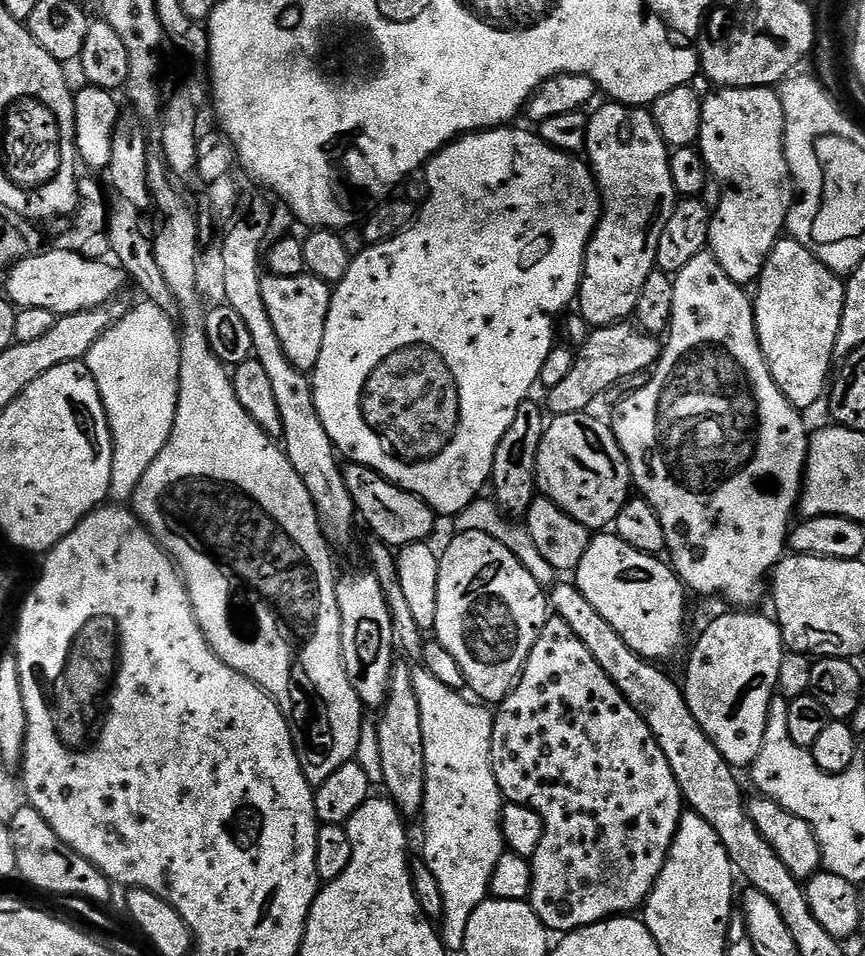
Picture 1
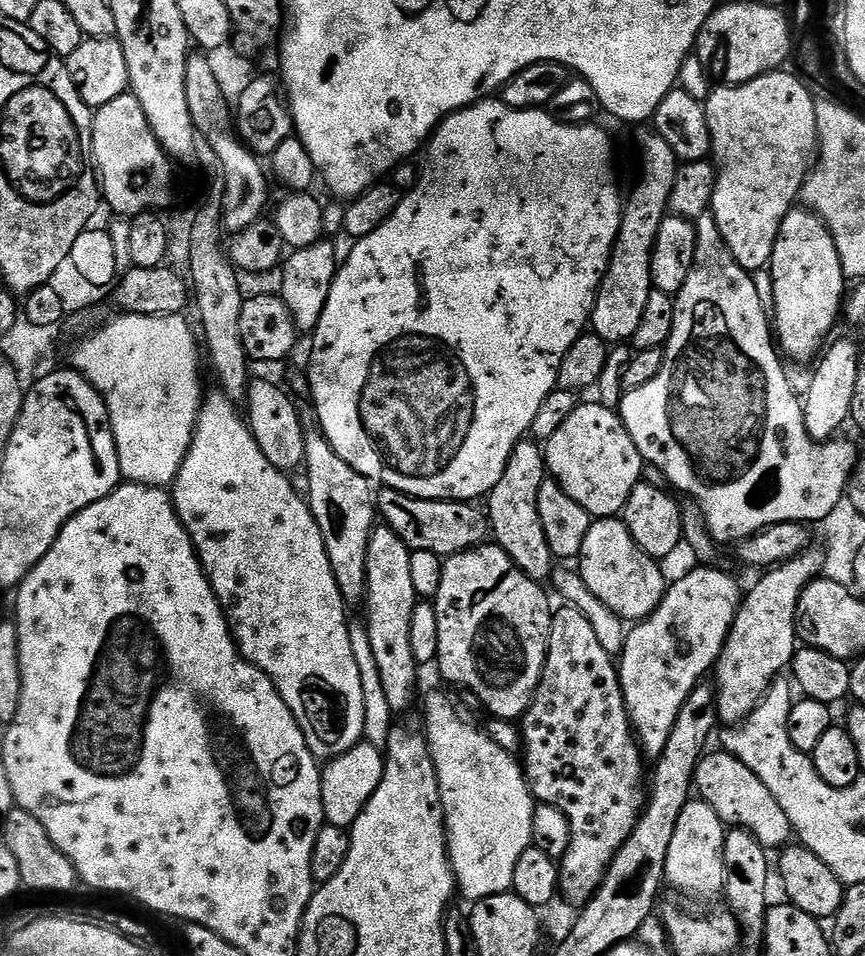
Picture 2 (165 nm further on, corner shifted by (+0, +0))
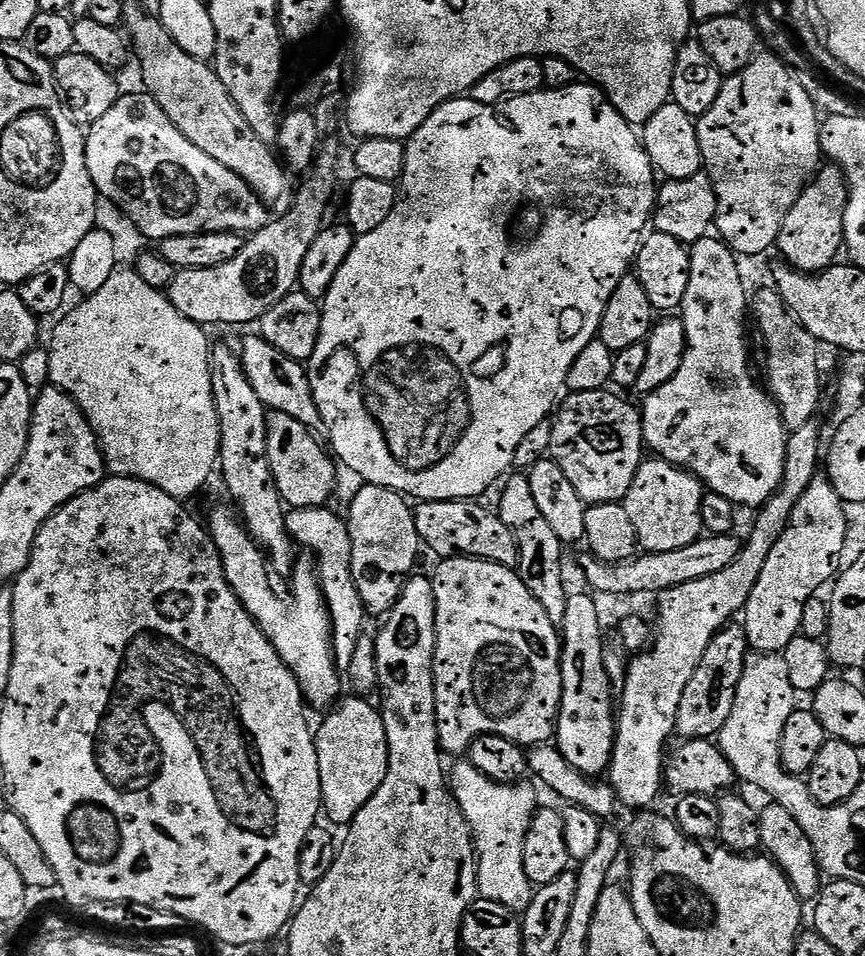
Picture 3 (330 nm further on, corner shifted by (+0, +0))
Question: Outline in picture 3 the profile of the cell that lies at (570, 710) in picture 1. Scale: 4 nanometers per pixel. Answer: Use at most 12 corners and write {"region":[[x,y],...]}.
{"region":[[569,595],[554,743],[584,776],[612,762],[617,713],[600,608]]}

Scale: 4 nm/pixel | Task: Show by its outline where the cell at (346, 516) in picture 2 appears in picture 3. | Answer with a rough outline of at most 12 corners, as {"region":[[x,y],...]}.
{"region":[[259,334],[239,349],[264,407],[324,432],[305,365]]}

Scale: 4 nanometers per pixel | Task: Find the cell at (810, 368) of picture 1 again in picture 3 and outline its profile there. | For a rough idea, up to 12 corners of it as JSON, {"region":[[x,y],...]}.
{"region":[[823,165],[786,214],[778,252],[823,272],[844,248],[848,182]]}

